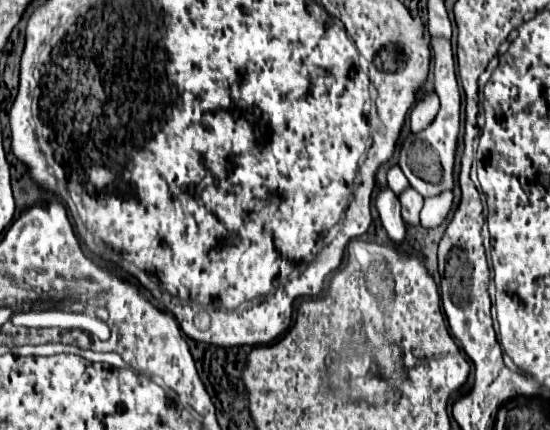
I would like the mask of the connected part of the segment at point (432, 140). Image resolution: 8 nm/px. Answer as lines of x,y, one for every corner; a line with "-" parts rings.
432,38
432,52
434,52
434,88
440,98
440,112
436,120
430,124
430,128
426,128
422,134
410,136
412,144
408,146
402,144
400,162
398,162
410,186
424,198
438,196
440,192
454,188
454,162
456,162
456,146
460,134
460,88
456,80
450,40

